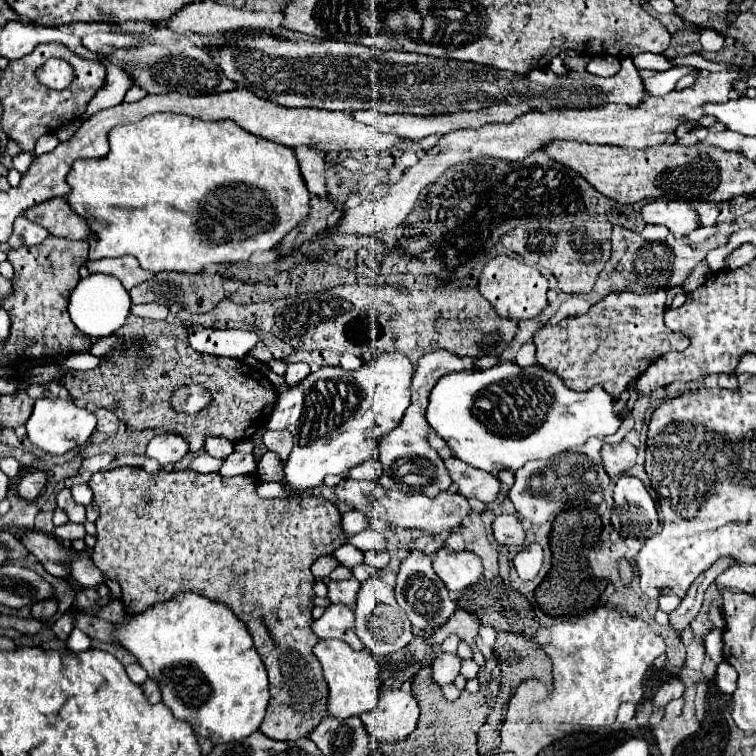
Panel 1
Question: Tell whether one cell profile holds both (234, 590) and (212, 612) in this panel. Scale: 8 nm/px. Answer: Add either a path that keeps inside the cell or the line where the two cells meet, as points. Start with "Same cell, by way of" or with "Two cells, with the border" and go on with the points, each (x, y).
Two cells, with the border (176, 598), (179, 594), (197, 593), (208, 598), (211, 602), (224, 604), (233, 611), (233, 614), (239, 620), (246, 623), (249, 632)

